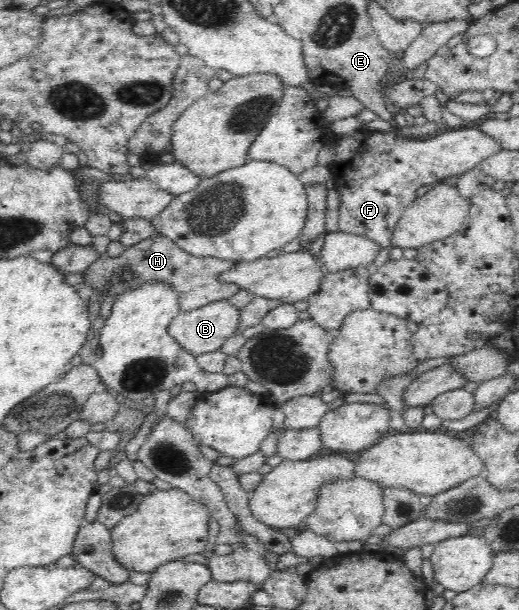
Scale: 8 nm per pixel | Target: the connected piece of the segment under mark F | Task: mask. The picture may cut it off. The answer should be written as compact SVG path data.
M466 126L466 127L457 127L456 129L445 128L443 130L439 130L439 135L435 137L423 140L417 138L405 138L399 137L397 139L394 134L394 130L387 132L379 132L379 131L366 131L363 129L359 129L355 135L351 135L351 137L343 137L343 139L333 140L333 144L336 146L336 159L333 163L328 165L328 168L331 171L332 179L334 180L335 189L339 190L339 198L341 198L341 203L339 203L339 230L343 232L347 232L350 234L365 236L373 242L377 242L381 249L392 245L392 237L394 233L395 226L397 222L401 219L405 208L415 199L417 198L415 195L415 191L419 189L419 187L423 187L423 185L431 185L431 183L437 183L441 181L454 181L457 177L461 176L463 173L474 169L477 165L480 165L485 159L491 158L491 155L495 155L501 151L501 144L493 138L493 136L489 134L485 134L485 132L479 130L479 128Z

